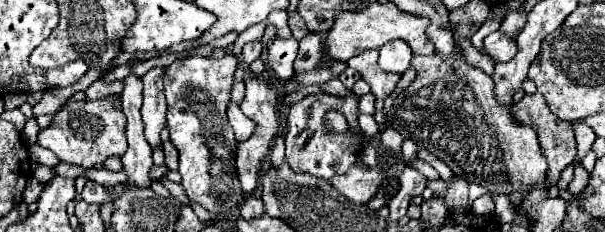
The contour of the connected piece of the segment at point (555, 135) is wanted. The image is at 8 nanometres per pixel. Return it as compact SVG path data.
M540 93L524 95L524 99L520 103L514 103L512 105L512 113L516 115L518 121L522 121L526 125L532 125L538 131L540 149L542 149L542 155L548 161L548 181L546 181L546 185L550 187L550 185L558 183L562 169L566 165L570 165L574 161L574 157L576 157L576 139L574 139L572 125L556 119L556 115L552 115L552 111L548 109L548 105L546 105L546 101L544 101L544 97Z

